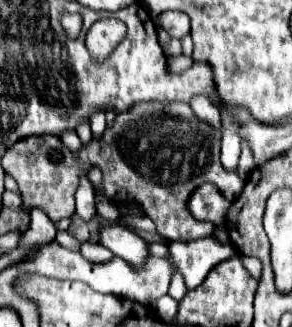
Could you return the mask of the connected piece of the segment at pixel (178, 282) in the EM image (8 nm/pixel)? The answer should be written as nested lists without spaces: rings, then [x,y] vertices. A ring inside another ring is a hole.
[[[175,272],[171,276],[171,286],[169,286],[169,296],[175,300],[181,300],[181,296],[187,292],[185,284],[183,284],[183,276],[179,272]]]

